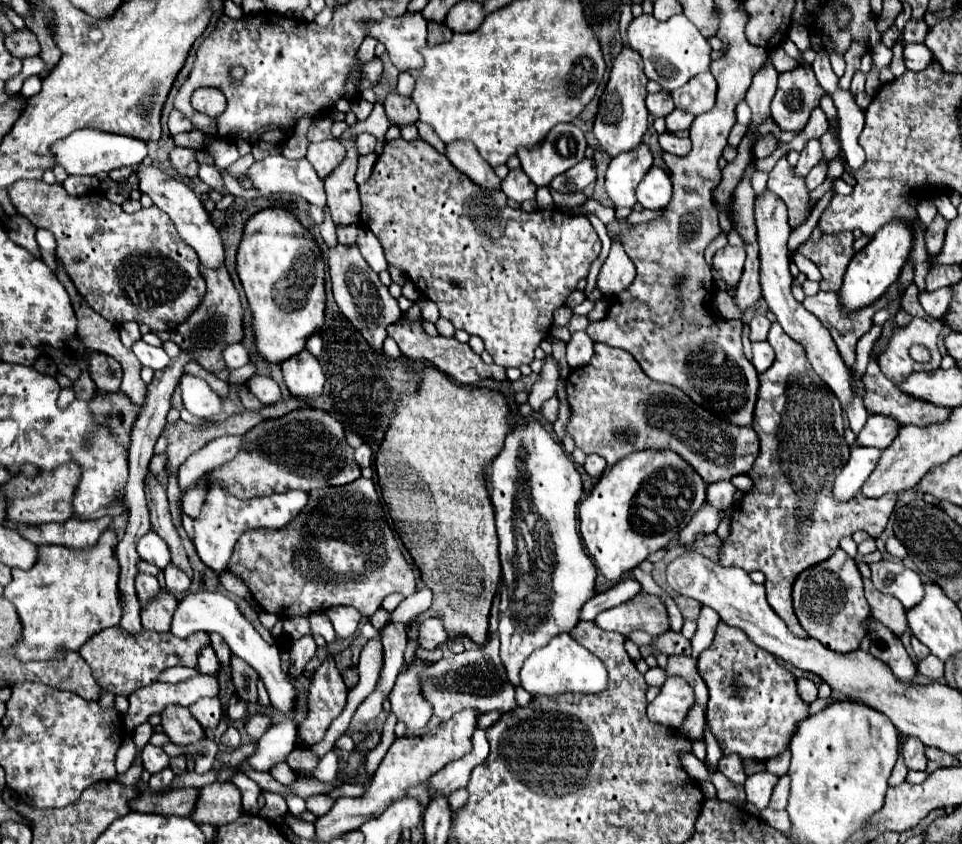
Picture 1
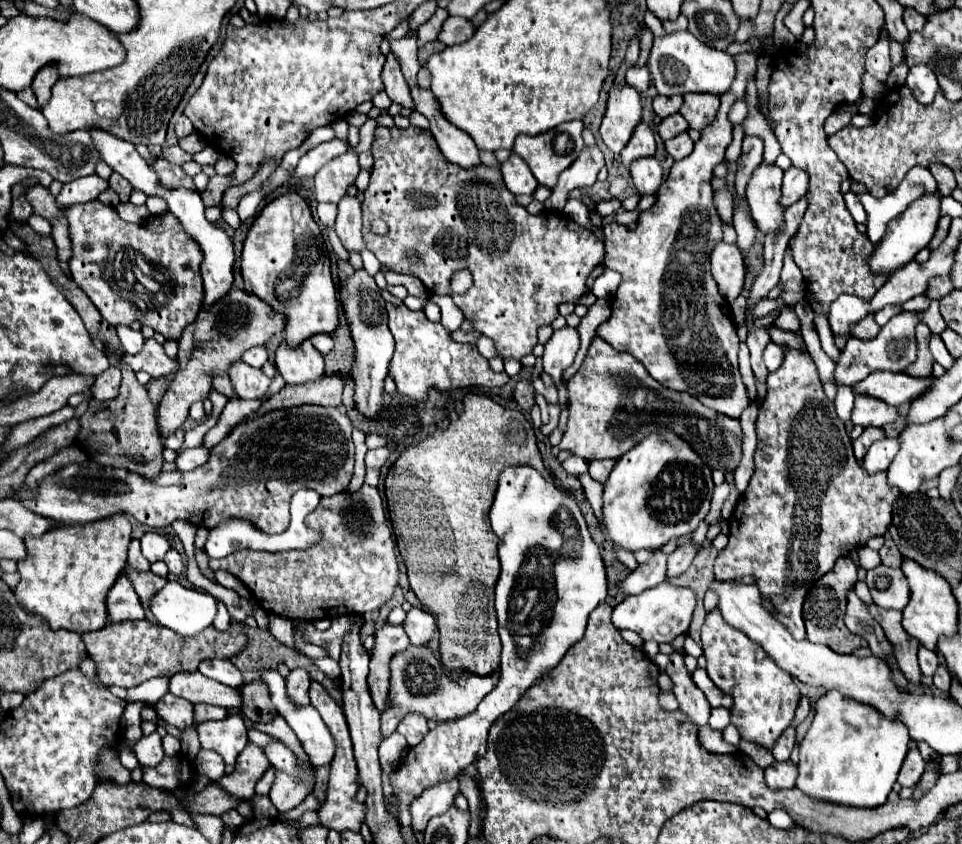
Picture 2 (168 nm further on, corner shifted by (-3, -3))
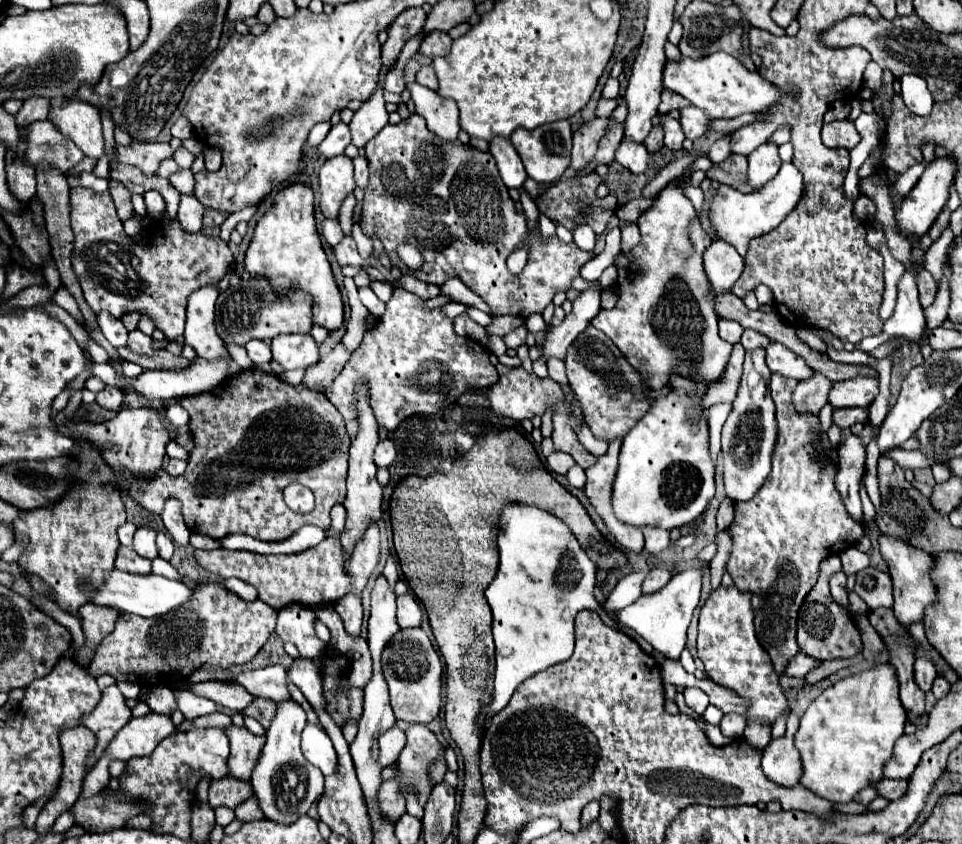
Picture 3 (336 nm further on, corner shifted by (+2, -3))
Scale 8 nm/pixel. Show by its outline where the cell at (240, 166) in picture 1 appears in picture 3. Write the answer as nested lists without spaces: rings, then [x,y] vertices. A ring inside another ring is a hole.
[[[207,148],[205,150],[205,168],[209,172],[217,172],[221,168],[221,152],[217,148]]]

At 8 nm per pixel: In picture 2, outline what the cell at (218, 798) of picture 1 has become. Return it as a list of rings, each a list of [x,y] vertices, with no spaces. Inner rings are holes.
[[[252,742],[246,744],[246,748],[236,758],[236,768],[232,774],[224,774],[218,784],[232,794],[238,800],[250,800],[254,796],[254,786],[262,778],[262,774],[268,770],[270,762],[264,754],[264,750]]]

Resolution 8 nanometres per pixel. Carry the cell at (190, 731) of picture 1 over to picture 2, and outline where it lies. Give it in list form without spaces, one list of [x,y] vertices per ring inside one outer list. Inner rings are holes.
[[[170,692],[160,698],[154,708],[166,724],[176,726],[178,730],[184,730],[194,724],[194,706],[190,702],[184,702],[184,698],[176,698]]]

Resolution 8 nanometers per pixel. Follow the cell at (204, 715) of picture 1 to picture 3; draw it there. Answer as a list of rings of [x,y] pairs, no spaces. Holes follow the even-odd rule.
[[[191,692],[177,694],[177,704],[179,704],[179,710],[183,712],[185,720],[189,720],[189,722],[199,718],[199,716],[207,716],[207,714],[217,712],[215,702],[211,702],[207,698],[201,698],[201,696],[195,696]]]

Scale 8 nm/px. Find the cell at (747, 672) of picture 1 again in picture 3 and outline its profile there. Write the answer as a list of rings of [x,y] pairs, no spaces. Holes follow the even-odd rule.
[[[719,586],[707,598],[699,614],[699,636],[697,636],[697,654],[705,664],[707,676],[749,702],[745,720],[763,720],[773,726],[789,710],[789,698],[781,688],[781,674],[775,670],[769,654],[759,644],[753,628],[753,610],[749,594],[741,594],[735,586]]]

